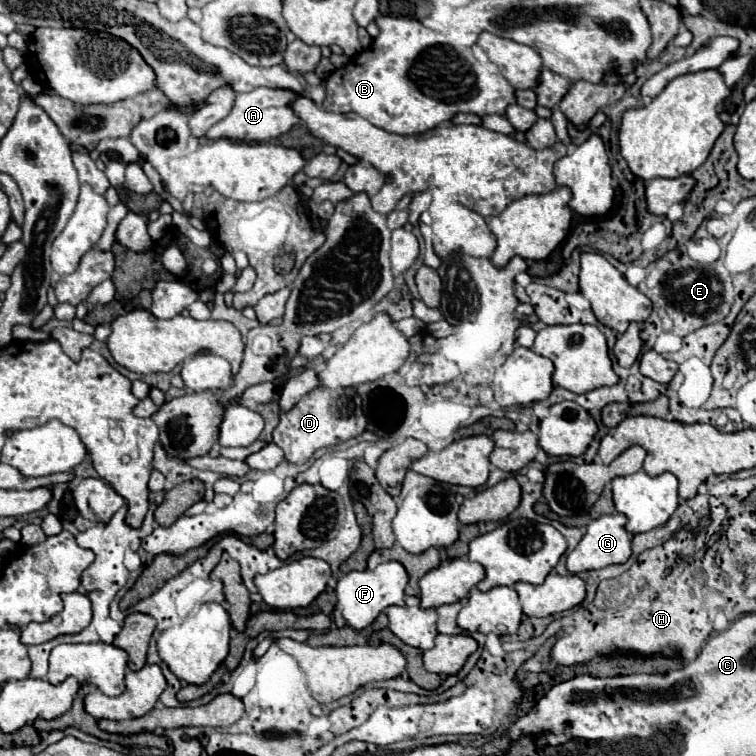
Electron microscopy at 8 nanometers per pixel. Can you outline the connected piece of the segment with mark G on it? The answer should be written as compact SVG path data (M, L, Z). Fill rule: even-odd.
M619 512L605 514L605 516L591 520L585 536L575 546L575 550L567 556L567 570L571 574L579 574L585 570L597 570L597 568L605 568L609 564L627 562L631 556L631 534L625 530L625 522L627 522L627 518Z

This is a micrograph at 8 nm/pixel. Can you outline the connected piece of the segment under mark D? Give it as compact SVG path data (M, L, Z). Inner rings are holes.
M319 386L305 394L289 412L279 412L279 424L273 430L273 442L285 452L285 460L291 464L305 464L315 450L335 446L365 432L367 420L361 408L361 398L353 388L329 390Z

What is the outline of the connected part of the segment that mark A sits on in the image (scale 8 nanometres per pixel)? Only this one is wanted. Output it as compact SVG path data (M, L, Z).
M255 88L247 94L237 94L229 116L217 122L213 128L209 128L207 138L209 140L231 138L231 140L241 140L241 142L261 142L277 138L289 132L299 122L299 118L287 106L291 100L293 100L293 92L273 90L273 88Z

